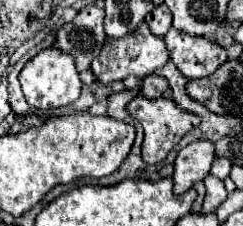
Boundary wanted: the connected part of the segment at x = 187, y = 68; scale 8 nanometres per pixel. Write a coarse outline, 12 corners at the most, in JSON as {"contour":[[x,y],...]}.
{"contour":[[170,28],[170,60],[188,78],[206,78],[226,50]]}

